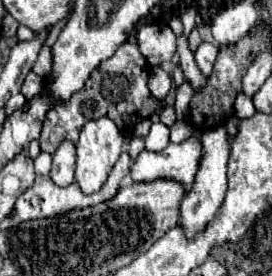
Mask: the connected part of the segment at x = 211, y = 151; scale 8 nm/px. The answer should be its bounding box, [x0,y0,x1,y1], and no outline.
[179,127,229,239]

